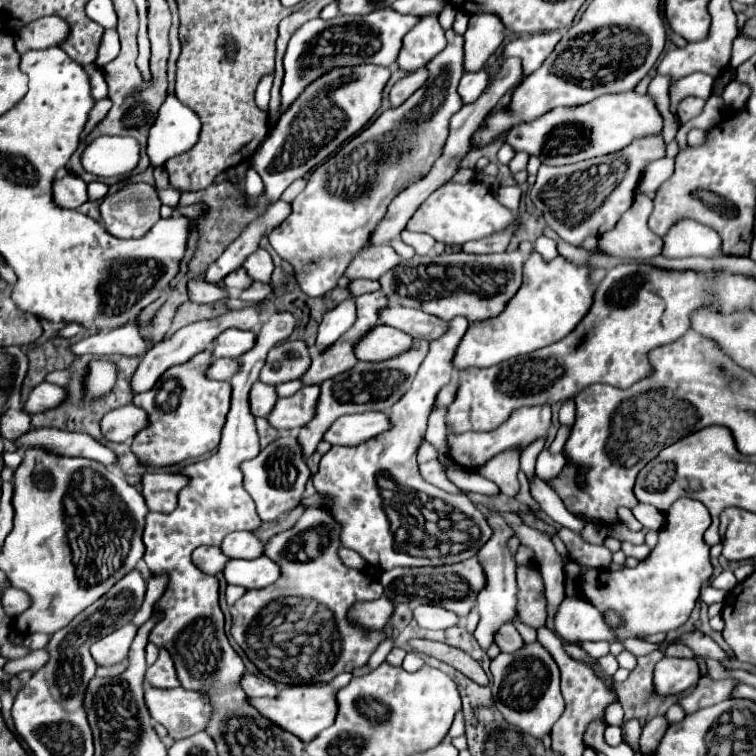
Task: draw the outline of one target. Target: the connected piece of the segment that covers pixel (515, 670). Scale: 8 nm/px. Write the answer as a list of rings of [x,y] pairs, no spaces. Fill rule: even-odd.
[[[539,643],[525,645],[521,653],[499,653],[491,661],[491,673],[493,701],[505,721],[533,735],[535,739],[543,739],[545,735],[549,735],[553,725],[565,711],[565,701],[559,689],[559,669],[549,653]]]

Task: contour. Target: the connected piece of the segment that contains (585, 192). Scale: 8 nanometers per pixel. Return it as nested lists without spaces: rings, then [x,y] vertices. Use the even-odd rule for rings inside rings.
[[[647,135],[635,139],[621,151],[601,155],[589,161],[549,167],[541,165],[537,181],[531,187],[531,201],[543,213],[547,225],[571,245],[581,245],[587,237],[611,231],[623,213],[631,207],[641,173],[649,163],[665,157],[665,141],[661,135]]]

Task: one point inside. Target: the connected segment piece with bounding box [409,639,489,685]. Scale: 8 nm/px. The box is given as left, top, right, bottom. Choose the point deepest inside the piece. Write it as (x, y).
(458, 659)

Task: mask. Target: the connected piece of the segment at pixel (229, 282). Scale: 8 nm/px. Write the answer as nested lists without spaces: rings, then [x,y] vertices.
[[[237,269],[233,273],[229,273],[225,279],[223,279],[223,285],[229,289],[229,291],[241,291],[241,289],[247,289],[251,285],[245,269]]]

